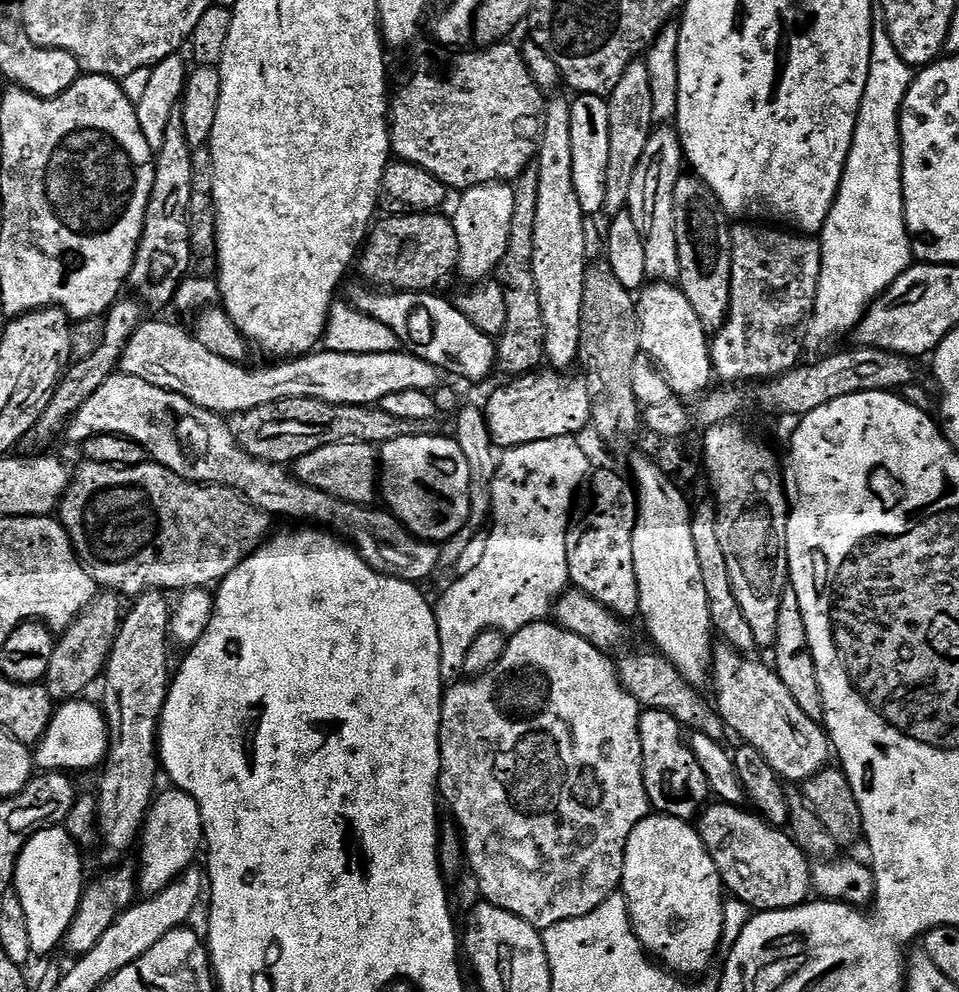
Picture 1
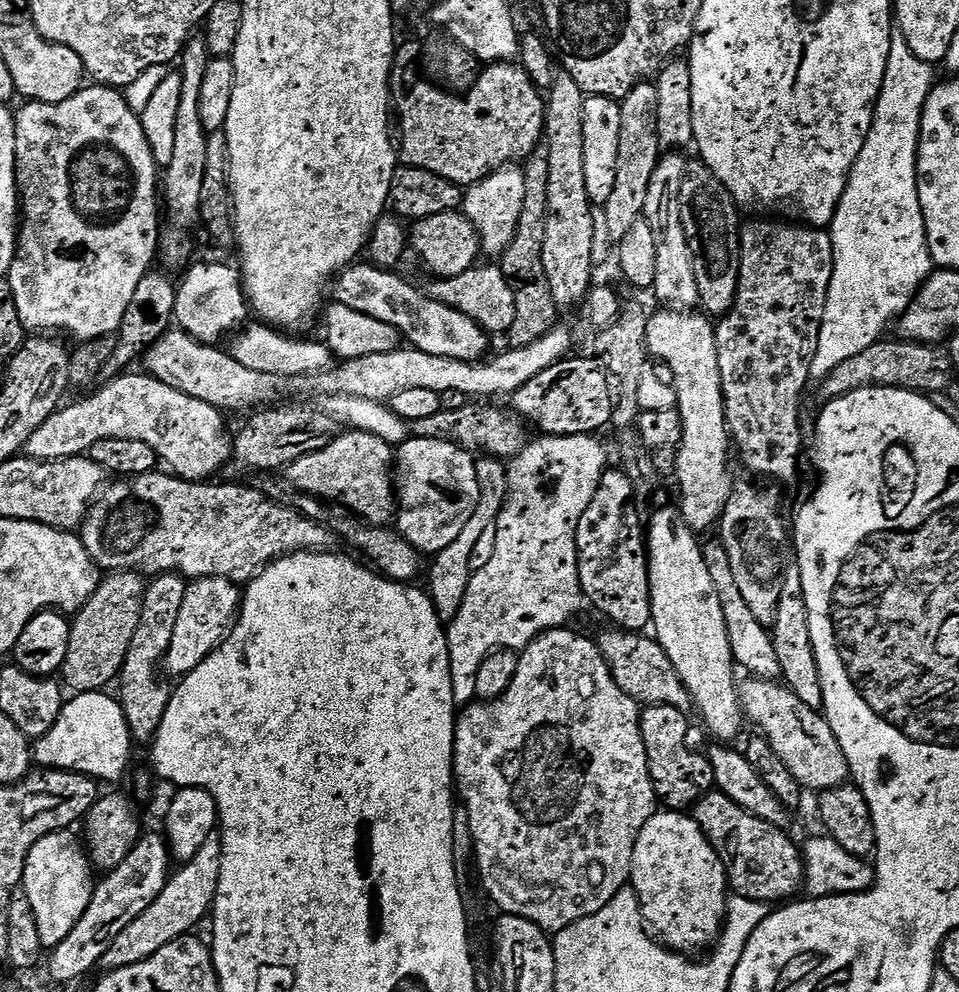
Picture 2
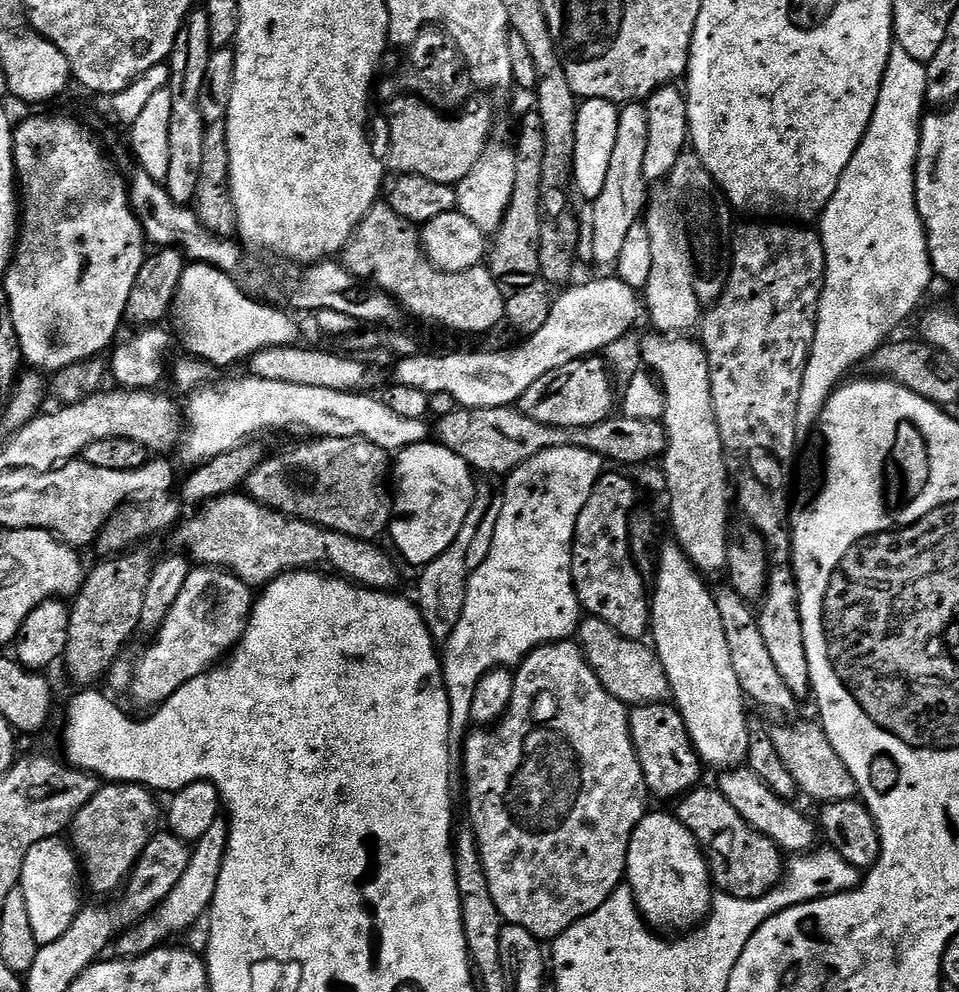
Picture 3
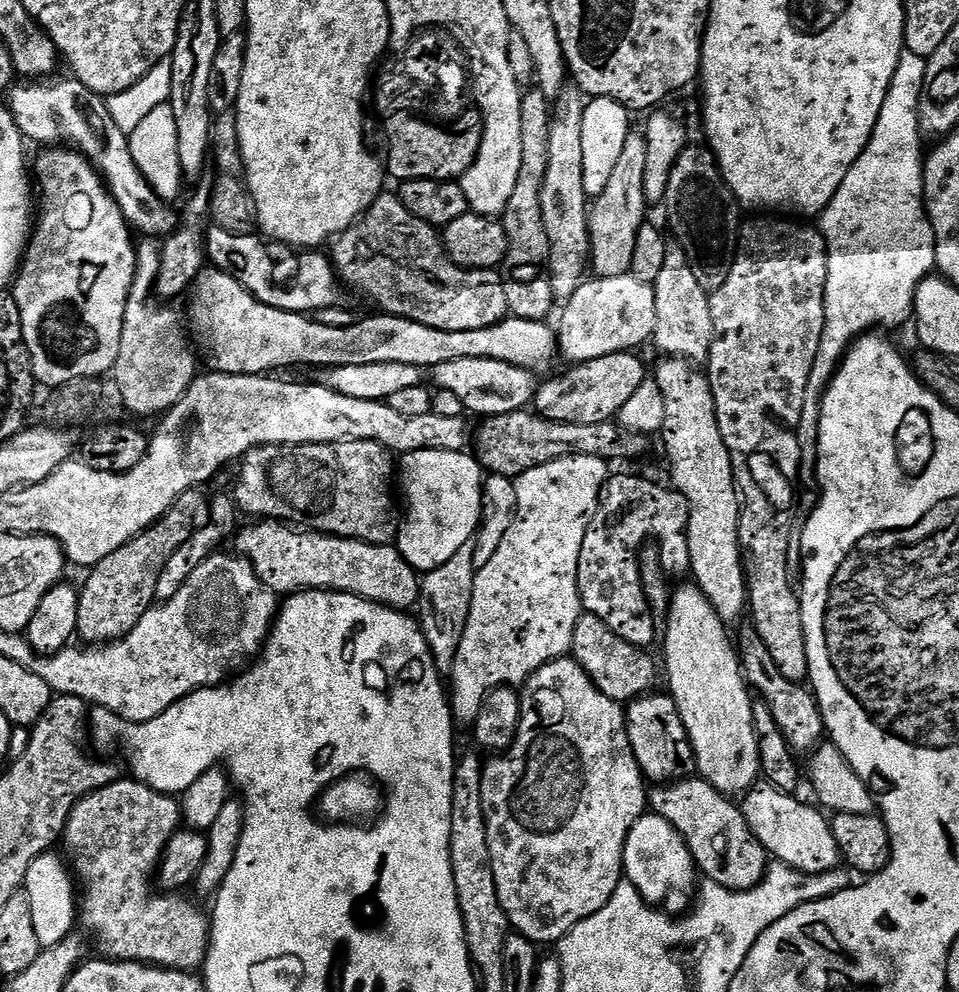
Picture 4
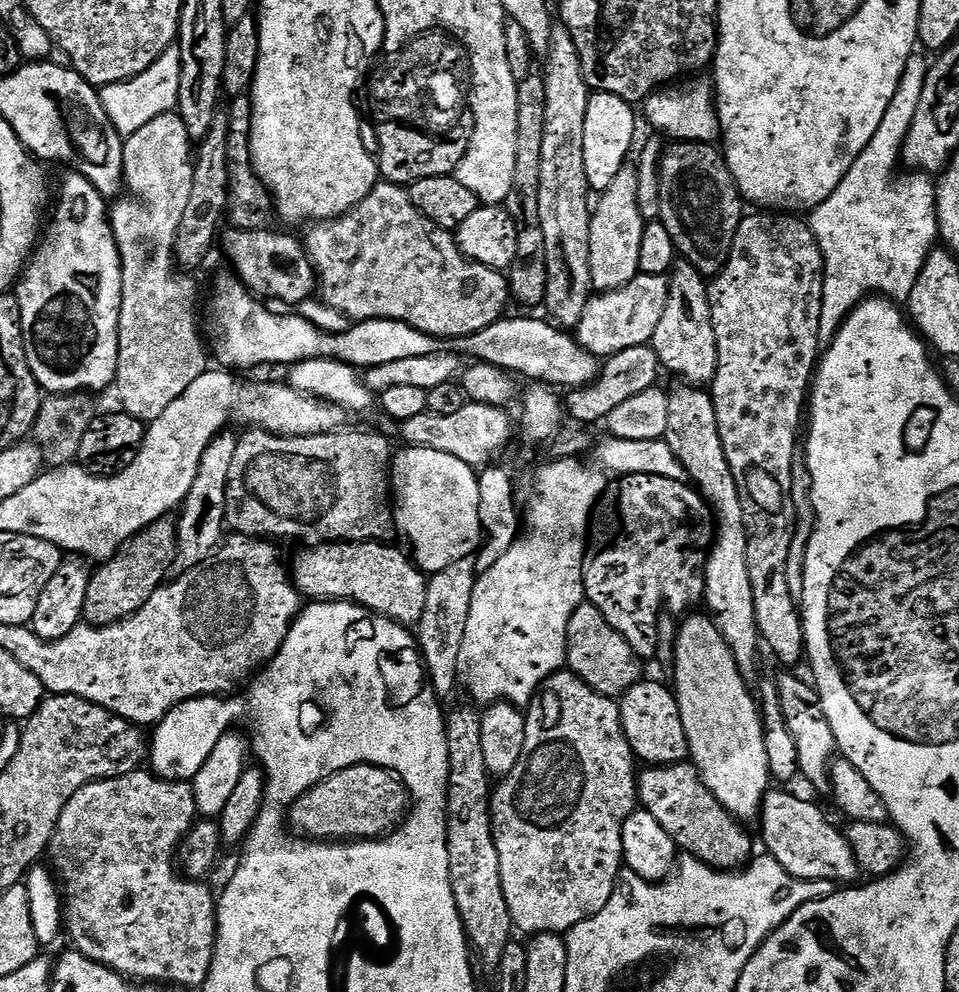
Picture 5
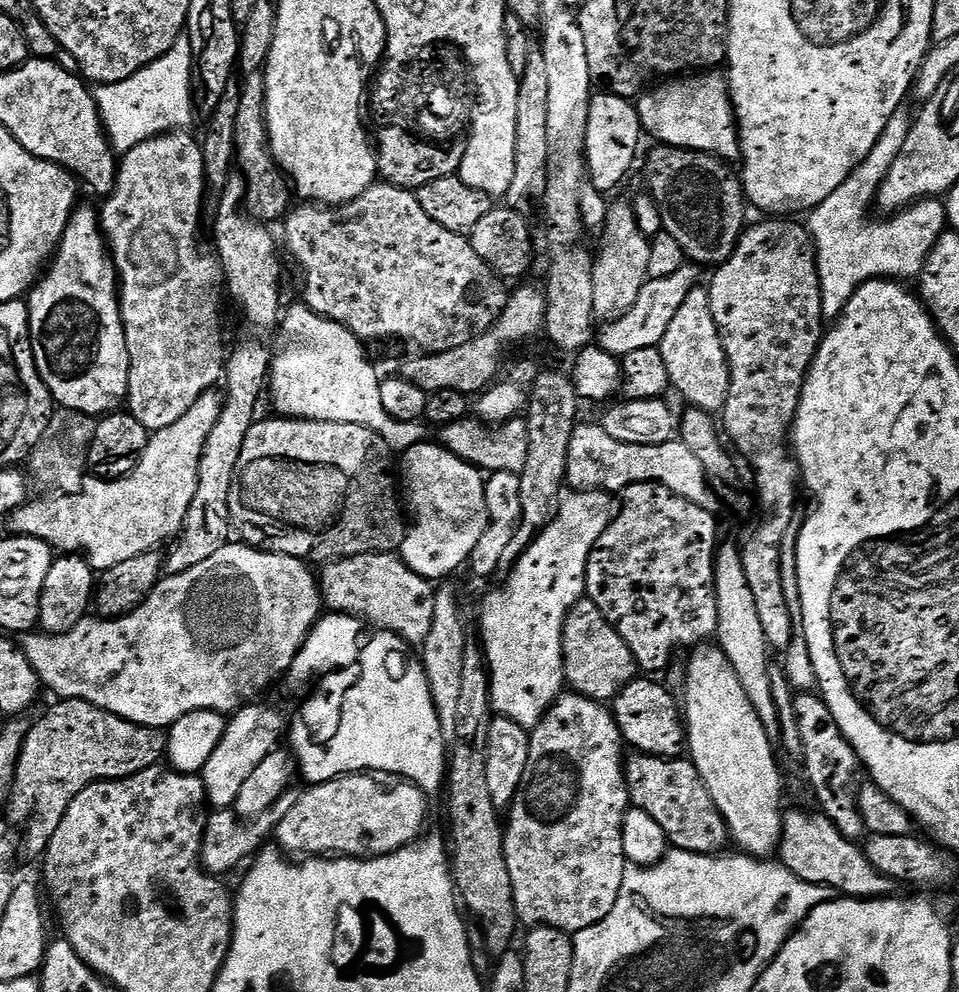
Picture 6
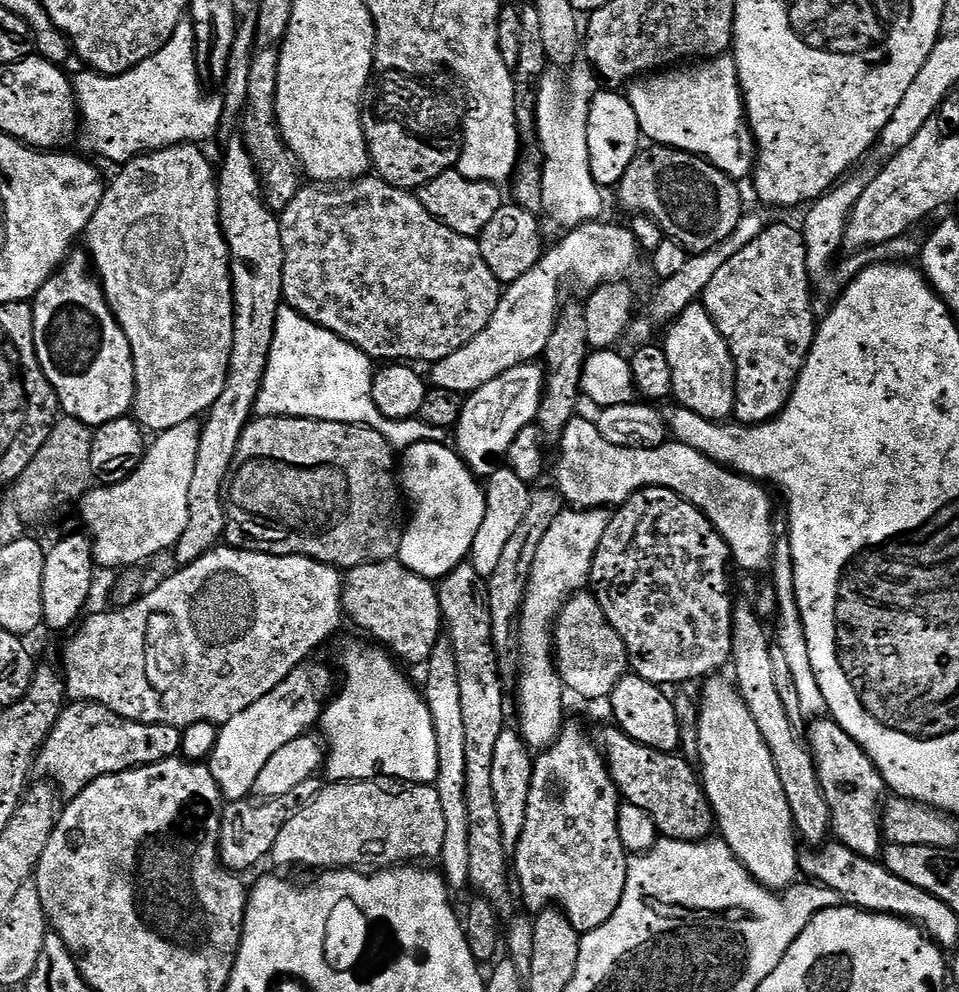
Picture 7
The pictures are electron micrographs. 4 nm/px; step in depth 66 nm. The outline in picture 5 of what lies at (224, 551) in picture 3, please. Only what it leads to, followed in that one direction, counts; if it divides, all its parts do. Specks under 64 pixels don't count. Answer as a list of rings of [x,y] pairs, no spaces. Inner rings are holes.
[[[391,543],[387,544],[318,544],[315,546],[305,547],[300,550],[300,553],[296,556],[296,561],[293,562],[292,568],[290,564],[290,579],[293,584],[296,585],[296,591],[300,593],[301,597],[307,598],[312,602],[323,602],[326,600],[347,600],[354,604],[360,604],[364,608],[368,608],[372,612],[378,613],[380,616],[390,618],[394,622],[405,626],[416,626],[419,625],[420,619],[422,618],[422,612],[426,610],[426,590],[428,589],[429,577],[425,573],[421,572],[416,567],[415,563],[410,559],[407,551],[399,552],[398,549],[392,548]]]

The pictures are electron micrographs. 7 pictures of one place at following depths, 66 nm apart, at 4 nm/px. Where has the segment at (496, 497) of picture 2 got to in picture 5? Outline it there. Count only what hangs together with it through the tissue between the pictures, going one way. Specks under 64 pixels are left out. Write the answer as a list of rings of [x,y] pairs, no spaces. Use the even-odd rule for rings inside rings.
[[[471,555],[446,566],[446,570],[431,573],[428,581],[426,610],[414,635],[424,657],[427,683],[440,698],[450,695],[460,684],[458,654],[462,651],[462,638],[466,638],[466,618],[470,618],[470,598],[474,598],[477,575],[476,557]]]

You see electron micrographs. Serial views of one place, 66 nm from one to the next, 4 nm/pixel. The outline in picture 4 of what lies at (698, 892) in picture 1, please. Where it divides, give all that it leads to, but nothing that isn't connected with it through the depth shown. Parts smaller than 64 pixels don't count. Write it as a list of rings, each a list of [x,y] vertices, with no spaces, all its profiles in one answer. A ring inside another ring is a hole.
[[[655,814],[639,816],[628,835],[624,847],[624,876],[627,883],[633,884],[649,902],[672,900],[683,892],[697,887],[698,869],[692,859],[688,843],[680,837],[678,830],[670,826],[662,817]]]

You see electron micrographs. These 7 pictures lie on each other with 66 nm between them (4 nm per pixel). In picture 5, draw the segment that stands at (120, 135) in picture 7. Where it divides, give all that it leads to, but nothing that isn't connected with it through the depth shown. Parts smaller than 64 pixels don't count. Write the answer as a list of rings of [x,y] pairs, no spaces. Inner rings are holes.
[[[176,46],[165,50],[161,56],[142,74],[132,80],[106,84],[99,89],[100,101],[110,118],[110,122],[120,131],[121,136],[133,136],[147,123],[156,118],[177,111],[179,102],[179,82],[182,75],[182,58]]]

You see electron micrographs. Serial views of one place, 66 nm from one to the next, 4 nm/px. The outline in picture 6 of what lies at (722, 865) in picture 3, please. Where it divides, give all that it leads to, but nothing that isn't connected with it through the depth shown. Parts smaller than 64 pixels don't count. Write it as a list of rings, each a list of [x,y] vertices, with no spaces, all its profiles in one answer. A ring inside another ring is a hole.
[[[632,754],[626,760],[628,799],[631,807],[642,810],[662,826],[673,849],[715,856],[730,844],[728,823],[722,818],[710,790],[702,782],[691,759],[667,760],[661,756]]]

